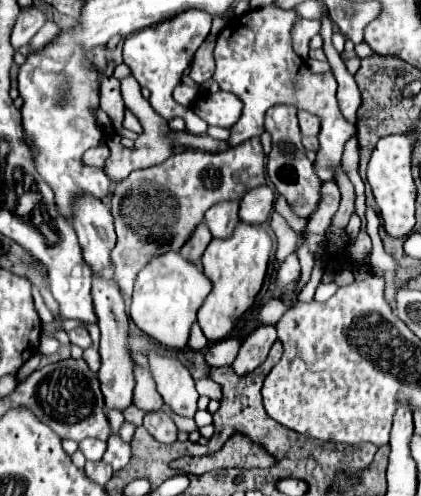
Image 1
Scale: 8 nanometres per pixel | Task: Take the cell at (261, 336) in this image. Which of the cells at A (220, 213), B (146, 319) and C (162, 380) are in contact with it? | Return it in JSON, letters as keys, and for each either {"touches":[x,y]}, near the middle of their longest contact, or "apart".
{"A":"apart","B":"apart","C":"apart"}

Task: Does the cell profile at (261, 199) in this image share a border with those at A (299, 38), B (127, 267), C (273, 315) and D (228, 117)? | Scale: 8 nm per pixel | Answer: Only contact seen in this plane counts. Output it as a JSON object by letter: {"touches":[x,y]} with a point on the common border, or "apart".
{"A":"apart","B":{"touches":[252,189]},"C":"apart","D":"apart"}

